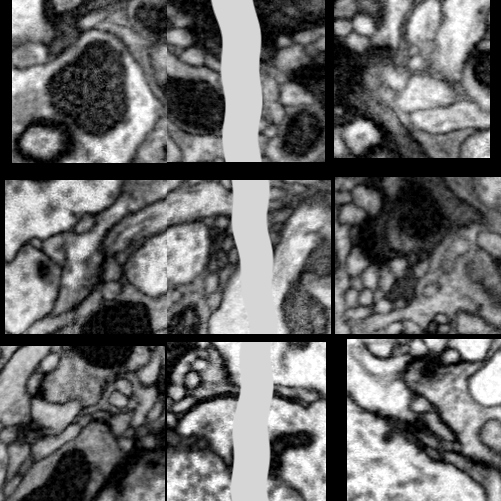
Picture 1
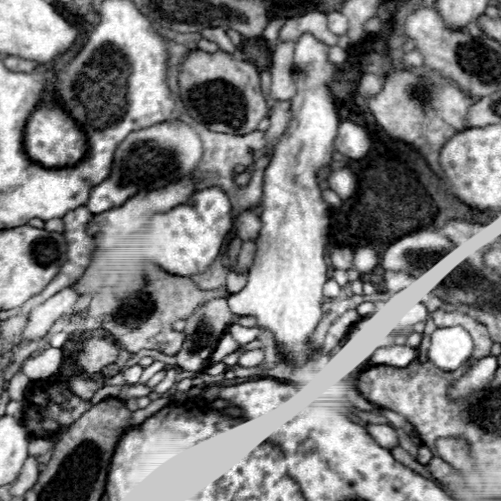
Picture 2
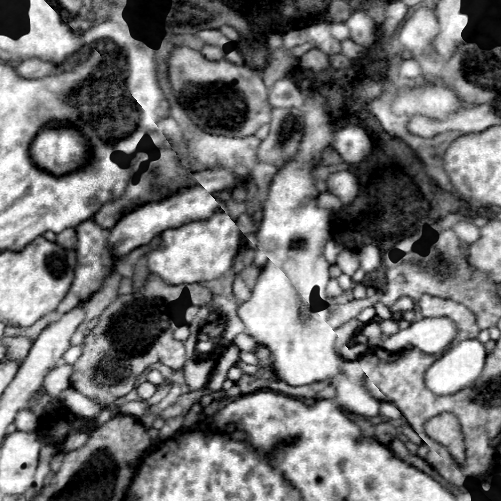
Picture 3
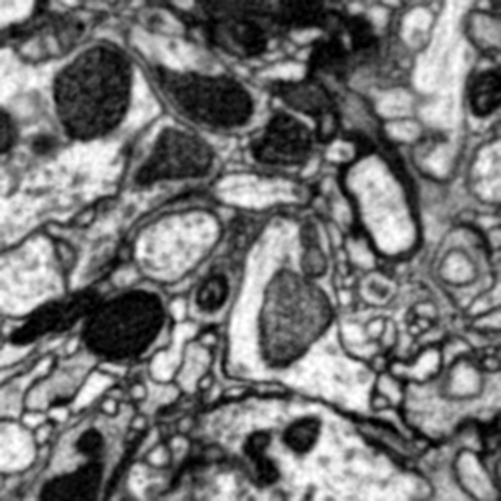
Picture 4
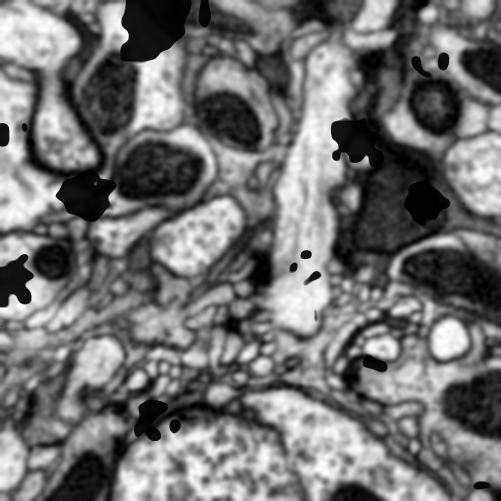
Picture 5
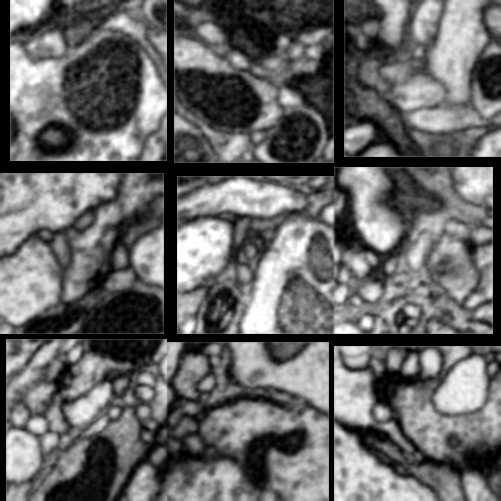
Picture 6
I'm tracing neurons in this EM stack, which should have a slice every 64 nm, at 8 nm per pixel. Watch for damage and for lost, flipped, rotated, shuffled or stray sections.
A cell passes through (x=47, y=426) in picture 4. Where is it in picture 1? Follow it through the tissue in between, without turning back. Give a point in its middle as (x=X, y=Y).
(x=18, y=453)

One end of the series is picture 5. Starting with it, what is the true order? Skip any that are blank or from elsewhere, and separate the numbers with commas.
5, 2, 3, 1, 6, 4

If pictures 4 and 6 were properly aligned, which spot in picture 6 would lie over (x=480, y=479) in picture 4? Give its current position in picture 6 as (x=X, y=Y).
(x=480, y=490)

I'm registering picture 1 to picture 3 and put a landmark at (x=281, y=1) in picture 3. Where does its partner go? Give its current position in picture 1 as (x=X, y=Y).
(x=291, y=0)

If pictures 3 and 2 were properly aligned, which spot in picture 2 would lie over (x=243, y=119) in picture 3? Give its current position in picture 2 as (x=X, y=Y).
(x=239, y=113)

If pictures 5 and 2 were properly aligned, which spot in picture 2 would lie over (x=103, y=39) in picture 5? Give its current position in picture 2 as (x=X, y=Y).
(x=99, y=34)

